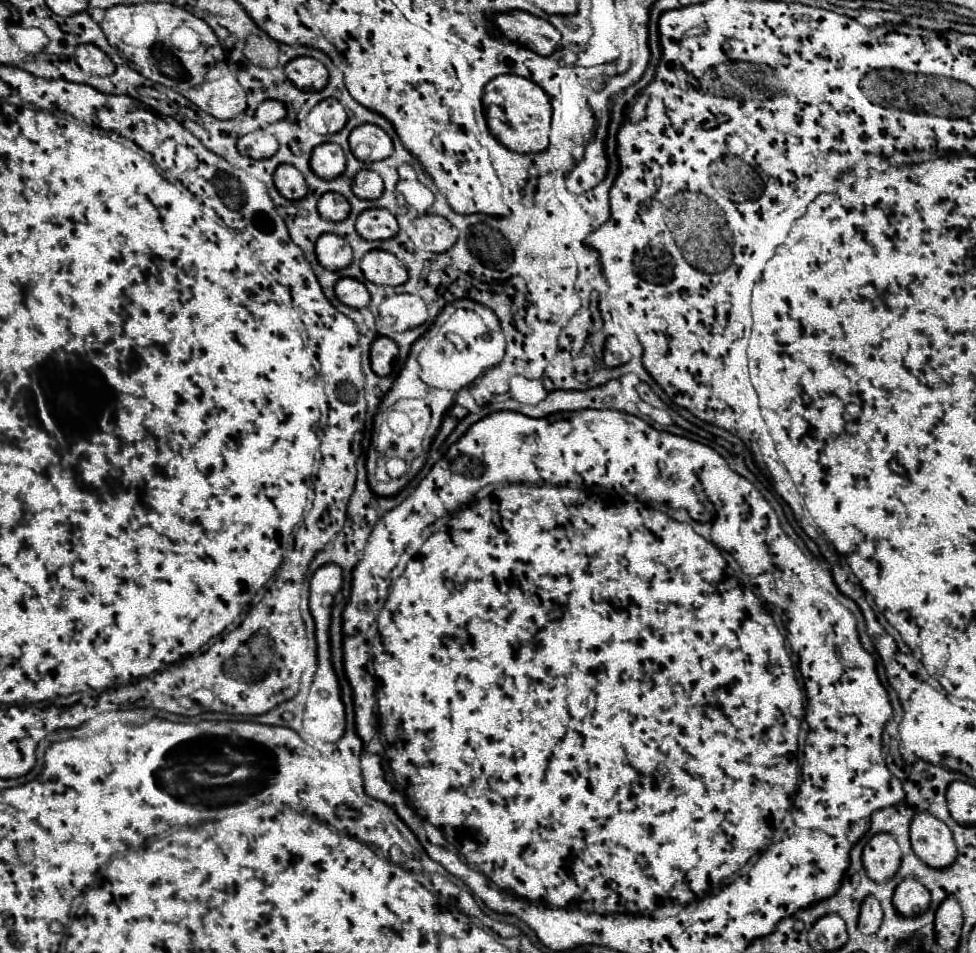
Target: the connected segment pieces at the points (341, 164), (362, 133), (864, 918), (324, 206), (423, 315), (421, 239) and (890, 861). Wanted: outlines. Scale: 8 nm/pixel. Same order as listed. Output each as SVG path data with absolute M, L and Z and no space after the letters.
M321 143L315 147L311 167L321 177L339 177L347 169L347 157L339 143Z
M363 123L351 133L351 149L353 153L369 163L387 159L393 155L393 141L385 129L375 123Z
M869 895L865 901L861 901L861 911L859 911L859 929L865 935L873 935L883 921L883 907L877 901L877 897Z
M327 191L319 199L319 213L325 219L341 221L341 219L345 219L351 213L351 203L349 203L349 199L343 193Z
M395 293L379 305L379 316L394 331L407 331L427 321L429 311L419 295Z
M433 213L417 217L409 227L411 241L419 249L431 251L431 253L443 253L449 247L453 247L457 241L457 235L459 231L449 219Z
M875 833L863 849L863 865L869 877L881 881L893 875L901 863L901 849L891 833Z

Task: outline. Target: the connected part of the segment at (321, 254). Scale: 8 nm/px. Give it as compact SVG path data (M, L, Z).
M323 233L317 239L317 257L323 267L337 271L353 261L353 249L343 237L337 237L335 233Z

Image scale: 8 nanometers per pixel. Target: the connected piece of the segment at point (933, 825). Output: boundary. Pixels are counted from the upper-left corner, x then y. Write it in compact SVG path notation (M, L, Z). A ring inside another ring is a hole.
M915 813L911 821L911 843L915 853L933 867L945 867L957 857L953 833L933 813Z

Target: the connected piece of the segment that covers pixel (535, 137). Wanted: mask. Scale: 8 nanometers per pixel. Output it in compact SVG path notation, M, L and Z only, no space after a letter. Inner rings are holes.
M515 73L499 75L487 85L487 103L499 105L505 111L505 119L509 123L499 133L499 137L507 147L511 147L519 153L539 153L549 147L553 105L551 105L549 95L545 93L545 89L541 89L541 85L537 85L535 81L531 81L527 77L515 75Z

